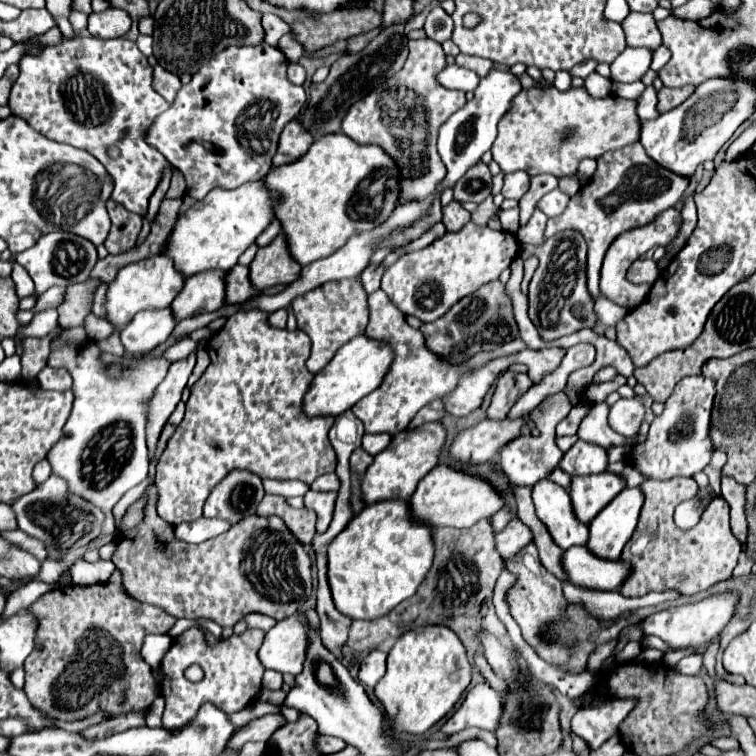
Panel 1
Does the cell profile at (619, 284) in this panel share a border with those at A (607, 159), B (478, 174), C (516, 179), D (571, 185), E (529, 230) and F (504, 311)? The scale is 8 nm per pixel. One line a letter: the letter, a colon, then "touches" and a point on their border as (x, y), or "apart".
A: touches (621, 234)
B: apart
C: apart
D: apart
E: apart
F: apart

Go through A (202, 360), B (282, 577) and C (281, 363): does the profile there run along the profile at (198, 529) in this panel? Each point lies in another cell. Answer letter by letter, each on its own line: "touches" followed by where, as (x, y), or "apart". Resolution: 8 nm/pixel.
A: apart
B: touches (196, 543)
C: touches (188, 521)

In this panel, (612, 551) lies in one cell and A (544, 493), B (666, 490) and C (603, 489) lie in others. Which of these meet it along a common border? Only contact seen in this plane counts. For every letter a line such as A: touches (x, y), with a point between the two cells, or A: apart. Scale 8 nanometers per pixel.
A: touches (588, 535)
B: touches (637, 520)
C: touches (607, 504)

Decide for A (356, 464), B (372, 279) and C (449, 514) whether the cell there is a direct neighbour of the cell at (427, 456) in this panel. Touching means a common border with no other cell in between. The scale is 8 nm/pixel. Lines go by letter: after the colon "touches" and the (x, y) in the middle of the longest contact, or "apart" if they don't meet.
A: touches (368, 467)
B: apart
C: touches (421, 479)

